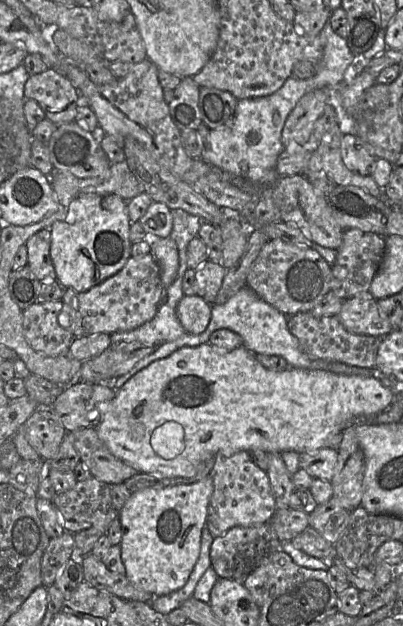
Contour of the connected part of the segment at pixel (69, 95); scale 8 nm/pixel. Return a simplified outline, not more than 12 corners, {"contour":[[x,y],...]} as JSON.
{"contour":[[54,69],[30,76],[24,97],[57,126],[73,122],[79,92]]}

